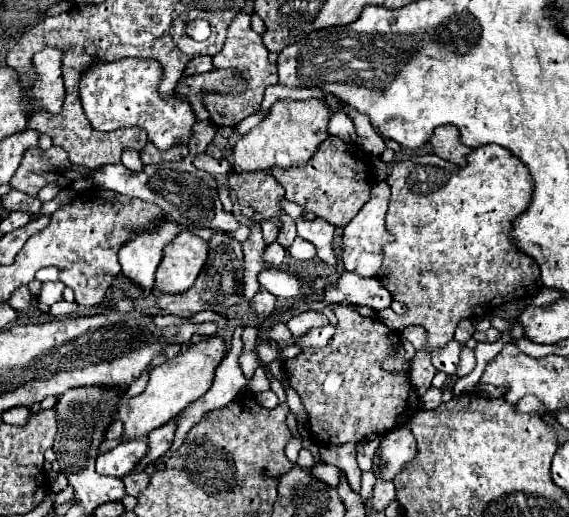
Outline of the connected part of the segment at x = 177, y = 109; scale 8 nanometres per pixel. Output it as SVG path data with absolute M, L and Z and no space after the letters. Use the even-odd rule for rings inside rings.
M126 57L118 61L92 61L92 65L82 73L80 79L80 101L82 109L92 123L94 129L98 131L116 131L122 127L142 127L148 133L148 141L156 145L156 149L166 151L174 145L188 147L190 137L192 137L192 127L196 125L196 115L188 103L188 99L180 97L176 91L170 97L162 97L158 85L160 79L164 77L164 69L158 61L154 59L138 59L138 57Z

